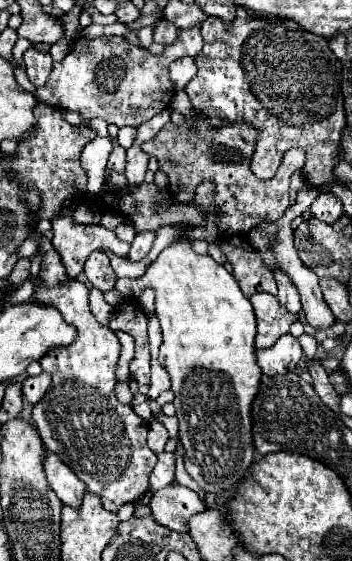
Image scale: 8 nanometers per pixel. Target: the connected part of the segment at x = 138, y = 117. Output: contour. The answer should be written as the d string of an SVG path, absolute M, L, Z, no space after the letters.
M199 25L179 31L177 41L171 45L165 45L163 53L159 53L159 55L151 53L149 49L135 47L135 45L127 43L123 37L97 37L93 41L79 39L73 43L69 55L61 63L53 63L53 71L51 71L47 83L43 87L35 89L35 97L37 97L37 101L43 101L47 105L75 111L83 119L101 117L107 123L115 123L117 127L123 127L123 125L139 127L145 121L149 121L151 117L155 117L157 113L161 113L163 109L167 109L167 105L173 99L173 85L169 81L169 63L179 57L185 57L185 55L197 55L201 51L201 47L203 47L203 39L199 33Z

